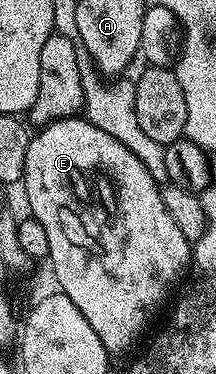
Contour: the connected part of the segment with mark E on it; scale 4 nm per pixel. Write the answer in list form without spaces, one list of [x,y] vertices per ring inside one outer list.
[[[84,116],[60,118],[49,122],[30,137],[23,179],[24,186],[25,198],[29,201],[28,213],[35,220],[39,220],[39,224],[43,224],[43,228],[47,231],[48,261],[53,262],[53,274],[57,277],[58,284],[61,285],[58,286],[60,293],[66,294],[71,300],[71,304],[75,304],[75,308],[79,308],[79,312],[83,312],[87,324],[91,324],[91,328],[95,328],[99,340],[103,340],[103,348],[109,355],[117,356],[117,354],[127,353],[132,348],[133,341],[140,336],[141,329],[148,324],[149,317],[160,308],[161,301],[168,296],[169,289],[180,280],[181,273],[191,266],[191,244],[183,236],[183,232],[179,232],[175,220],[171,220],[171,215],[167,213],[167,208],[163,204],[161,186],[151,176],[151,172],[147,172],[147,168],[143,168],[143,160],[139,160],[139,156],[135,156],[135,152],[123,148],[123,144],[119,144],[119,140],[115,140],[115,136],[107,136],[107,132],[103,132],[103,128],[95,128],[95,124],[91,124]]]

